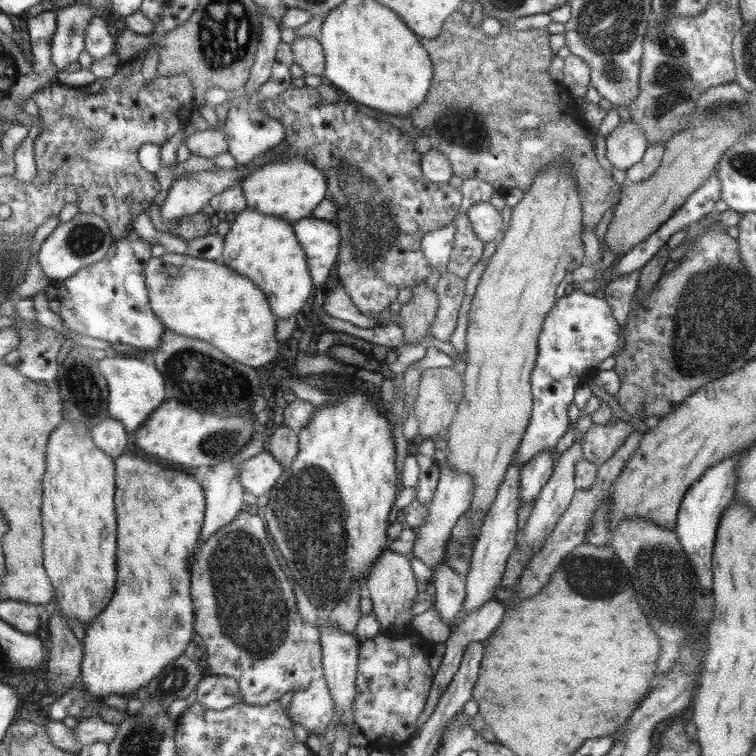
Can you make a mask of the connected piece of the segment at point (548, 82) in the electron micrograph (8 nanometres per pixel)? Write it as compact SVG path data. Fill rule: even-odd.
M457 11L444 20L436 37L422 40L428 57L432 59L435 73L424 101L409 112L412 124L428 139L431 149L438 150L447 157L452 174L462 179L485 181L494 191L498 188L518 188L526 192L541 167L553 163L569 166L568 171L580 192L583 229L594 230L603 214L619 201L620 188L613 182L610 174L602 169L598 160L595 160L589 140L575 138L583 132L583 125L587 130L587 124L577 124L581 120L578 108L573 108L575 100L571 100L566 88L561 88L547 76L547 66L553 58L547 44L550 34L543 32L543 28L515 31L509 26L511 22L508 20L501 20L500 24L499 33L488 37L482 33L480 27L472 27L469 18ZM535 116L541 124L541 128L537 130L537 142L523 142L527 134L535 134L535 130L527 128L525 124Z

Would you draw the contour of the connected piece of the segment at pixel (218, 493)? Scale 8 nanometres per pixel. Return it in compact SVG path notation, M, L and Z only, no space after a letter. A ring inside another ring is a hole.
M268 426L261 428L261 431L255 431L244 444L242 451L229 457L217 466L210 467L203 477L197 479L197 482L203 487L206 508L204 509L204 526L203 534L201 534L201 542L203 542L212 532L221 528L224 524L231 522L235 515L240 511L243 503L244 488L239 484L239 476L237 476L237 467L245 462L249 457L255 456L264 450L264 446L268 442L270 429Z

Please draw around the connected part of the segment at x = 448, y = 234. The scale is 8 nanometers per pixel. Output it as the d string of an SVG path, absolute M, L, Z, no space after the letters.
M449 224L432 232L425 233L420 240L420 249L428 263L437 269L438 275L446 273L448 258L453 246L454 224Z

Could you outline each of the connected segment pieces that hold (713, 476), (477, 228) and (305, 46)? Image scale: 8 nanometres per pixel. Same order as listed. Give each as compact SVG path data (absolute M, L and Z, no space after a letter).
M734 452L705 471L701 478L685 492L676 516L676 525L673 529L682 544L686 557L692 562L692 566L697 566L697 578L701 578L701 586L705 586L705 590L711 588L711 554L713 554L716 528L721 513L733 501L733 492L737 484L737 465L740 463L740 458L742 458L741 452Z
M489 201L472 204L465 214L471 222L473 234L483 244L499 240L499 237L503 235L501 232L501 226L503 226L501 213Z
M311 36L295 37L290 45L294 54L292 62L300 66L305 75L321 76L324 74L325 55L316 39Z

